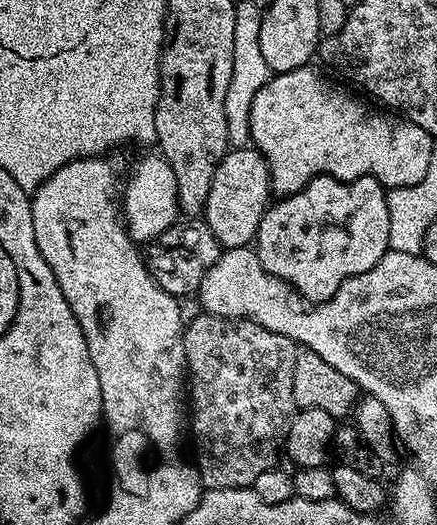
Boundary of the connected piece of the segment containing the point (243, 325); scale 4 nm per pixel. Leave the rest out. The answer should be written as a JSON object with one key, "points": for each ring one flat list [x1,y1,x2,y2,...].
{"points":[[203,313,185,324,182,344,186,350,188,372,188,431,194,434,198,454,198,478,206,489,253,488,260,473,279,466,288,425,295,413,292,373,299,348,288,337,264,329,247,319,225,319]]}

